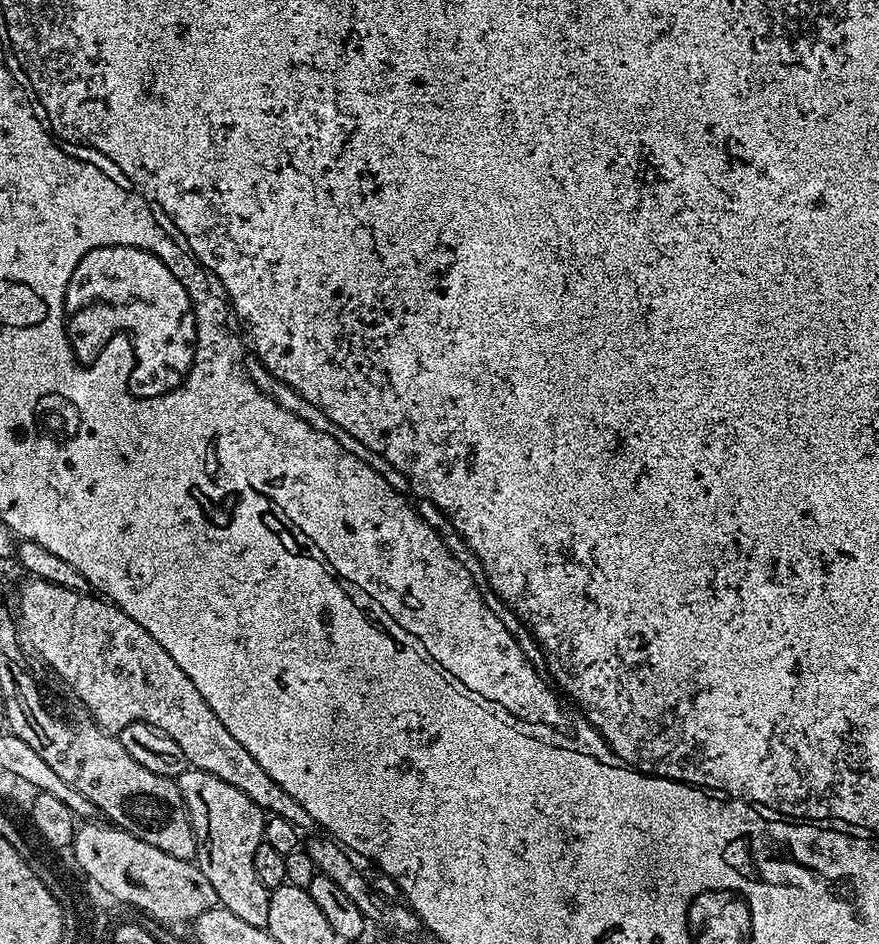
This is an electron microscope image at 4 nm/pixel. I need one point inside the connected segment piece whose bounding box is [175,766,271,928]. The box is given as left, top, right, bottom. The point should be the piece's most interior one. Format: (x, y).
(228, 826)

